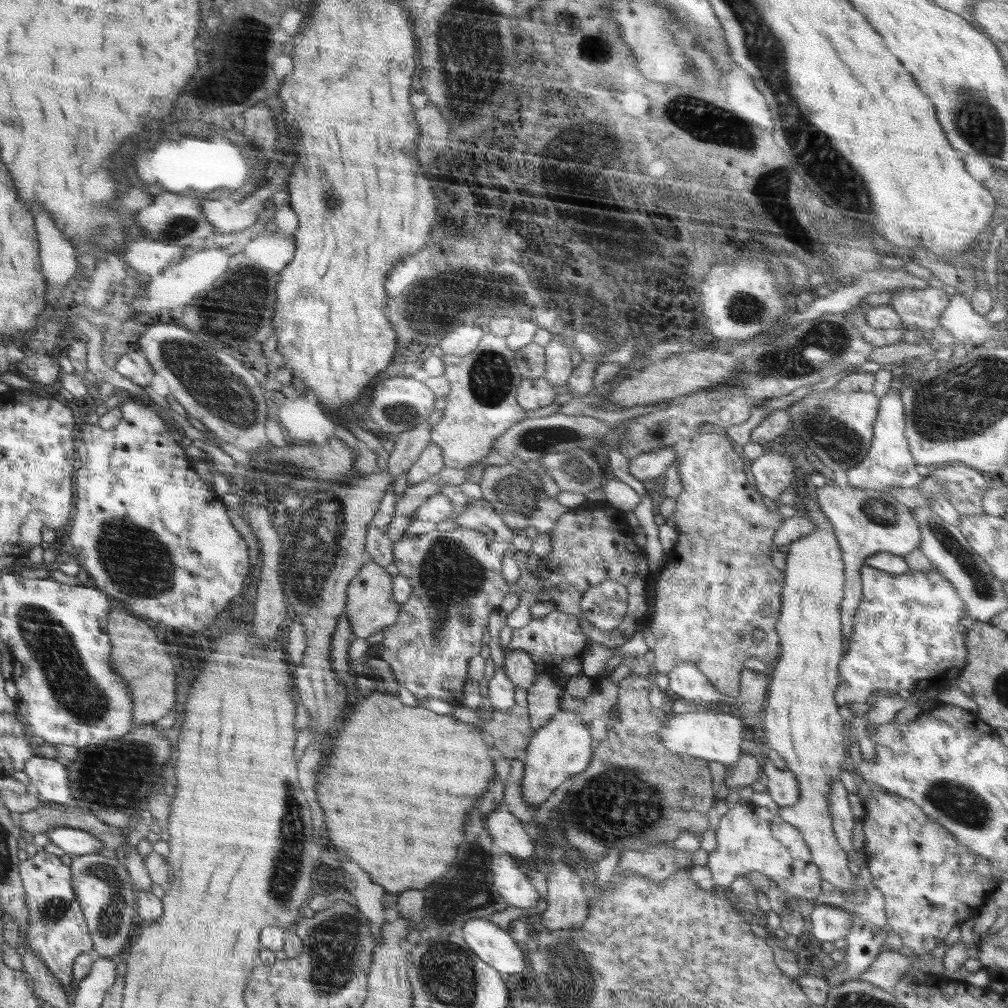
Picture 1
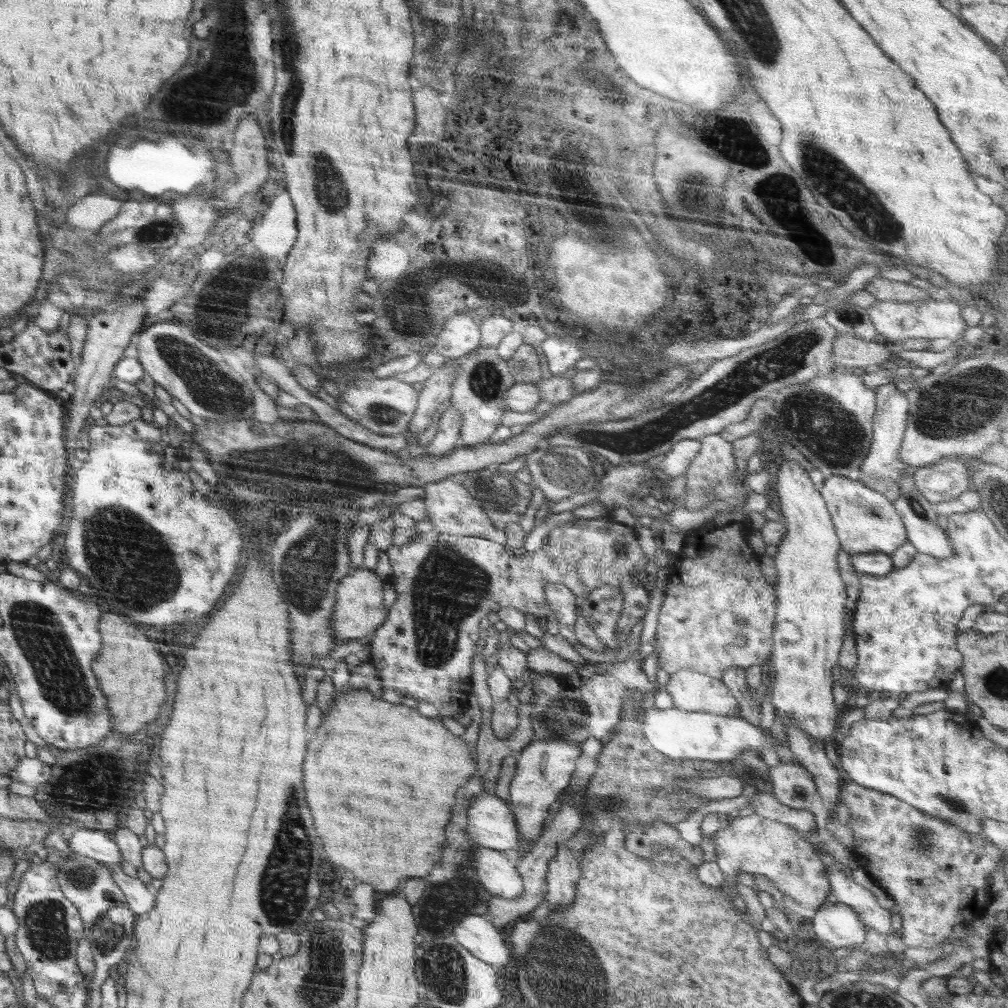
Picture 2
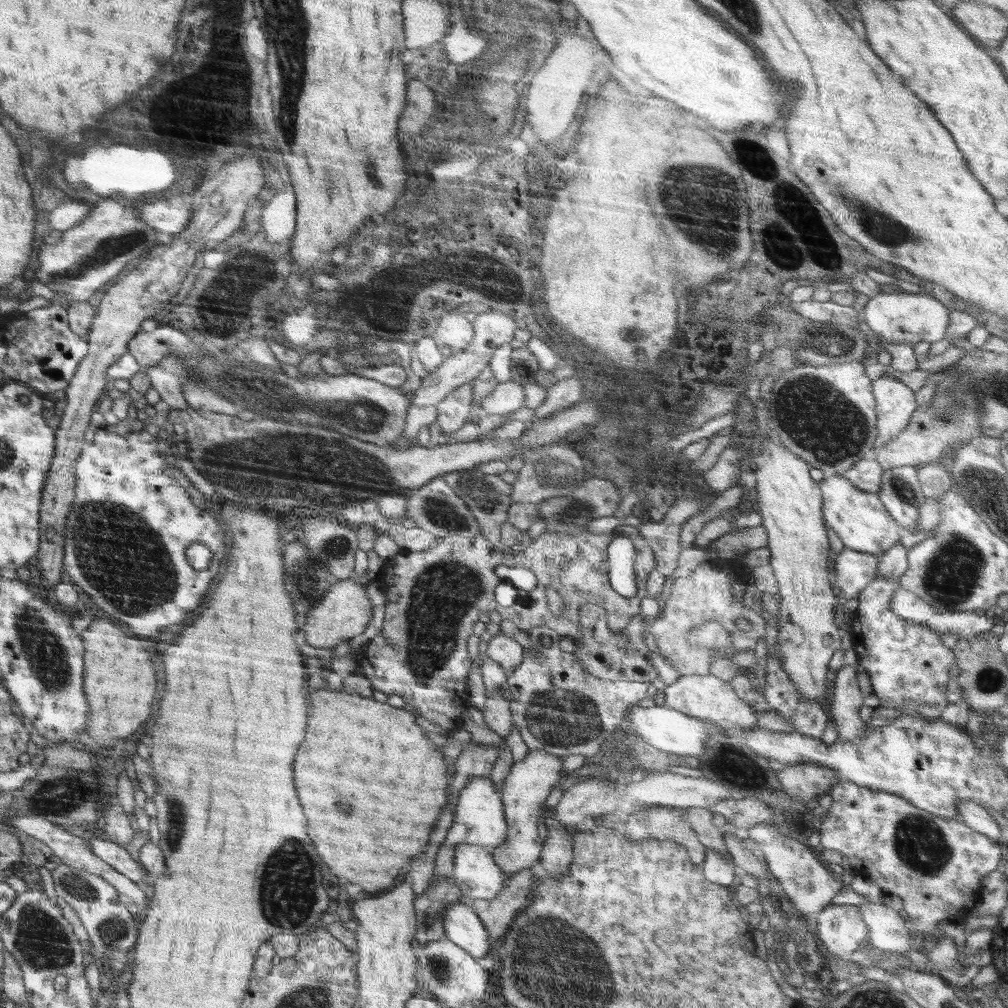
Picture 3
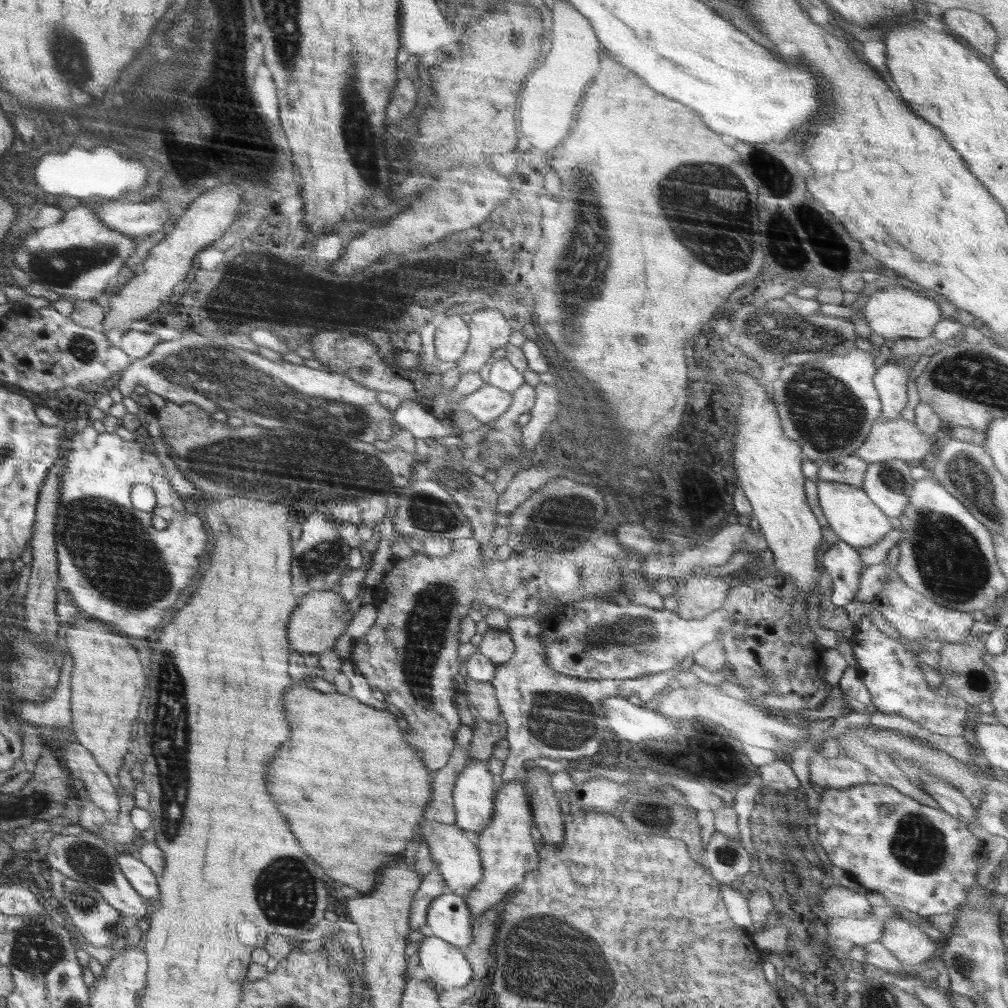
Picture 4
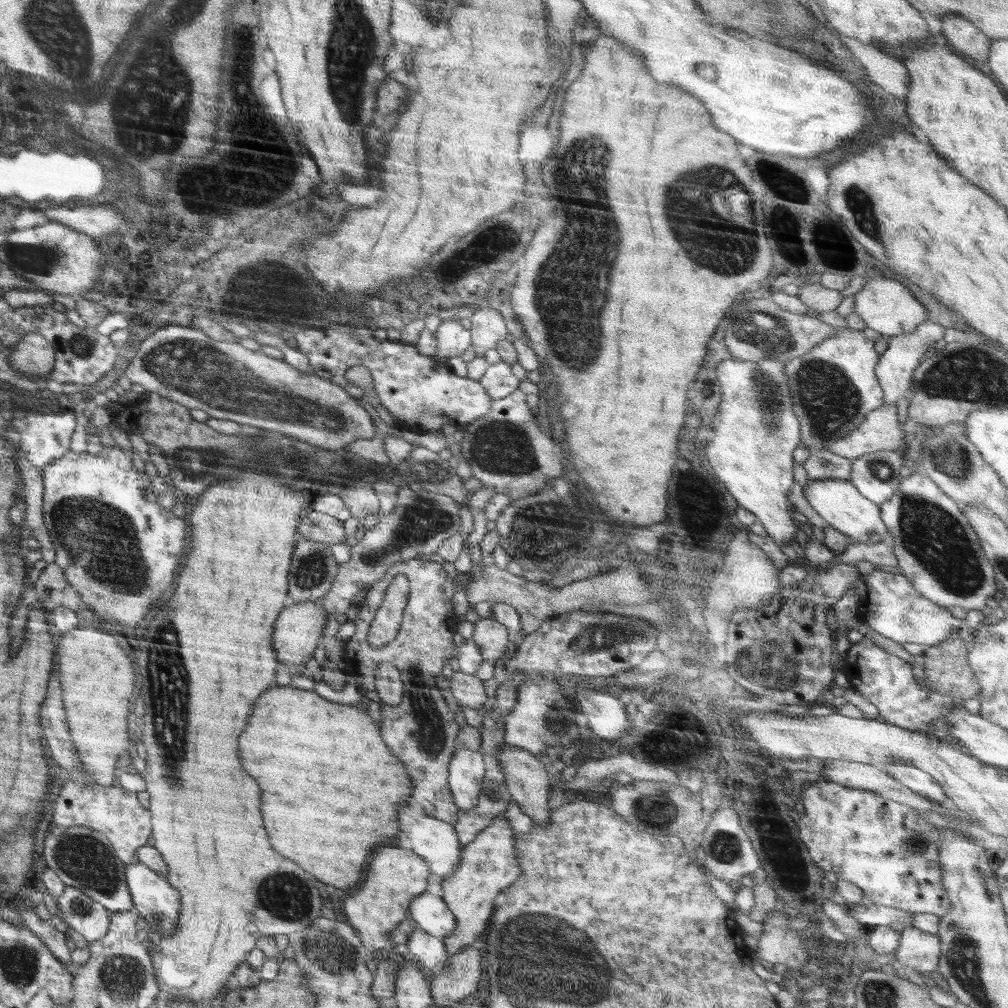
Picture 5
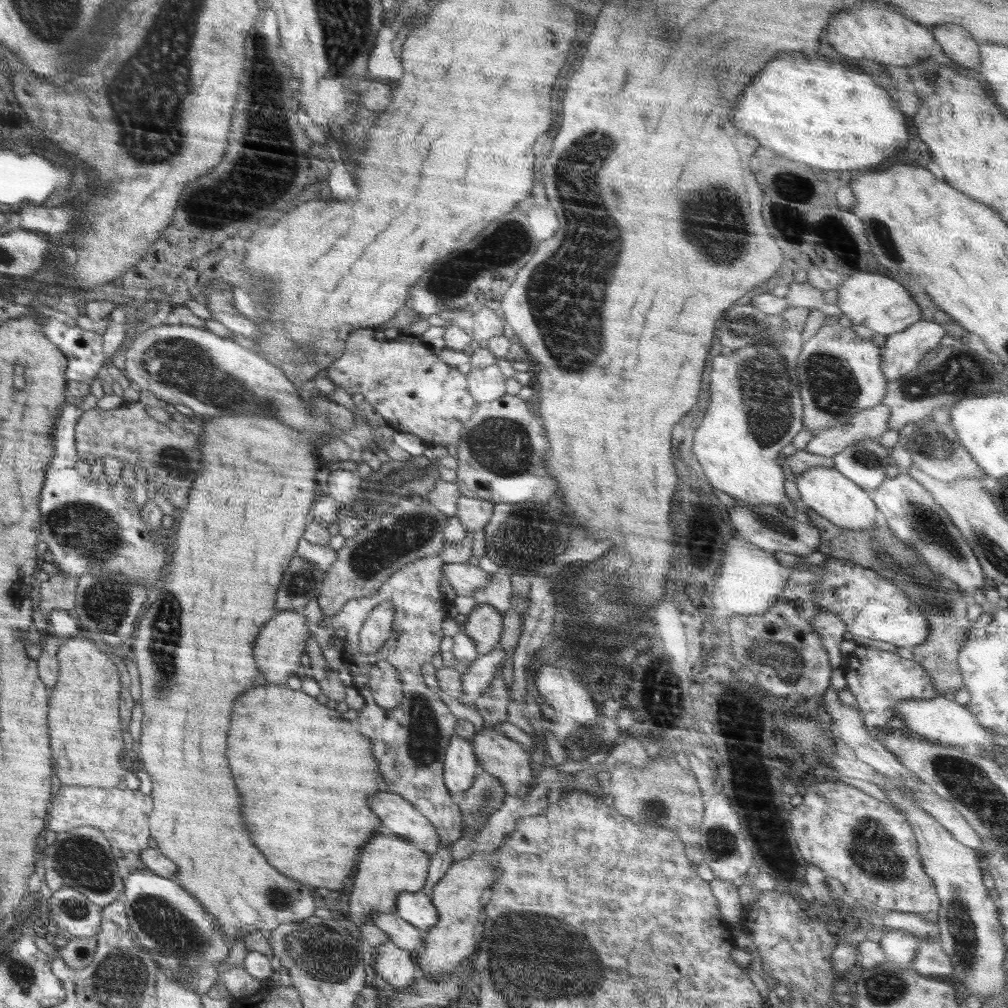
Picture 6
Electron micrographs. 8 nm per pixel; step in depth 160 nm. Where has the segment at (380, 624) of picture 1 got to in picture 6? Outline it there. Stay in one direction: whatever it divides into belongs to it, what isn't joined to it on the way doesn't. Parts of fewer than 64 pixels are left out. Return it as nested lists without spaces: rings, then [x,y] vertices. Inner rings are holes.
[[[304,610],[279,611],[260,630],[252,652],[260,674],[270,682],[276,698],[274,702],[268,702],[268,685],[246,690],[236,698],[230,714],[226,756],[240,792],[242,820],[250,830],[252,842],[266,860],[284,876],[316,888],[336,890],[342,886],[344,878],[352,874],[360,844],[364,846],[380,826],[378,816],[366,806],[366,796],[378,790],[378,768],[370,739],[356,729],[356,724],[342,718],[334,705],[322,705],[301,690],[279,685],[298,674],[301,657],[306,654],[306,642],[312,636],[305,620]]]

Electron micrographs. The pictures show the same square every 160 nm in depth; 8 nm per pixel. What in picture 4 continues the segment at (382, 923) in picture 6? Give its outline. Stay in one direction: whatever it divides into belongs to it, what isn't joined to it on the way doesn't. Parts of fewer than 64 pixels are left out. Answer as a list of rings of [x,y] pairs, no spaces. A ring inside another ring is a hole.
[[[432,935],[424,937],[419,944],[419,964],[428,974],[427,978],[442,986],[443,989],[462,988],[470,982],[472,976],[472,967],[462,949]]]

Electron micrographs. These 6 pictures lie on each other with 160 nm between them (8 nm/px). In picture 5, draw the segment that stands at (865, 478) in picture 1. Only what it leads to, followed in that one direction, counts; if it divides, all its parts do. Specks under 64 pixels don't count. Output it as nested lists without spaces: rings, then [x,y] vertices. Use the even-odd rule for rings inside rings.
[[[929,319],[919,324],[911,333],[890,337],[888,347],[879,356],[875,366],[875,373],[883,390],[884,404],[897,403],[904,399],[911,388],[913,372],[928,352],[928,348],[943,338],[945,329],[942,320]]]

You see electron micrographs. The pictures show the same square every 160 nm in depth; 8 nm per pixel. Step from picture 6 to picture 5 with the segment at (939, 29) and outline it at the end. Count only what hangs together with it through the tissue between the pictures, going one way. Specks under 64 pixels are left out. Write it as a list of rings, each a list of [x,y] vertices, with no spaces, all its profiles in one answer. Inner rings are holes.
[[[951,14],[941,18],[941,31],[951,48],[962,55],[969,62],[984,62],[990,52],[990,40],[973,21],[963,16]]]

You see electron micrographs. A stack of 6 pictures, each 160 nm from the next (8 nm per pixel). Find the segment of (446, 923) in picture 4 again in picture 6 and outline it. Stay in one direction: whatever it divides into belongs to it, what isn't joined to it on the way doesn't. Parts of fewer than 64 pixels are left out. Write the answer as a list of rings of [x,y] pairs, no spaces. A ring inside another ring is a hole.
[[[424,891],[403,892],[396,899],[395,913],[414,927],[427,931],[438,924],[438,913],[431,897]]]

